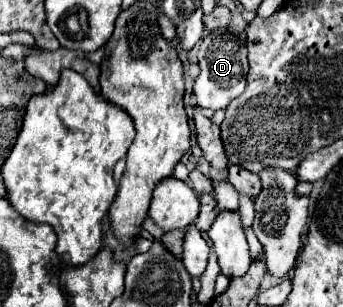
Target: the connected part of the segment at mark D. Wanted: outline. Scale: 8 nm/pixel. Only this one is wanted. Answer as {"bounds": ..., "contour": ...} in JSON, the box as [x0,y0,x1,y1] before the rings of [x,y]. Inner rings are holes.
{"bounds":[193,30,249,110],"contour":[[[217,30],[207,34],[199,46],[199,68],[201,74],[193,86],[197,106],[209,110],[223,110],[231,100],[241,96],[245,90],[249,62],[247,62],[247,48],[243,40],[229,34],[227,30]]]}

